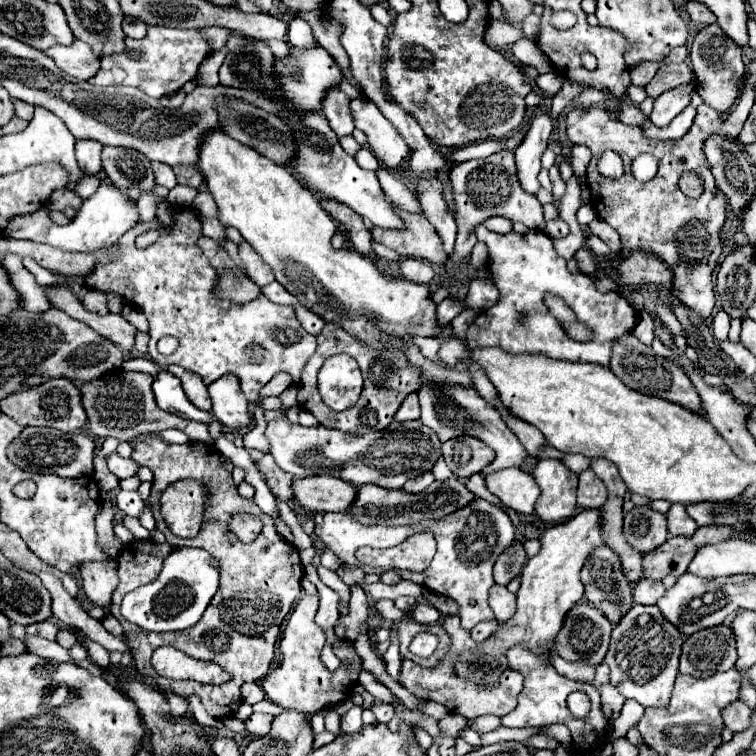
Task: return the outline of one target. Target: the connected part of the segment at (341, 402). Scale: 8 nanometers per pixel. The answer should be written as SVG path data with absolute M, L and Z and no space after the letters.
M339 354L325 360L318 373L318 390L333 412L355 406L362 389L363 377L355 358Z

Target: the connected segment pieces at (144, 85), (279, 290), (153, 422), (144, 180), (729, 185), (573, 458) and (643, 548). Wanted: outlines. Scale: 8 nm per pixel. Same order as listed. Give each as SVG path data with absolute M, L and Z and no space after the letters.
M149 26L147 36L143 40L133 40L127 36L125 46L131 50L133 48L141 50L141 58L133 60L127 56L127 52L101 56L101 68L87 82L135 86L153 98L161 98L165 94L173 94L181 90L185 82L193 80L197 76L197 68L201 60L211 52L211 46L205 42L205 38L197 30L179 30L179 28L167 28L167 26Z
M269 284L269 286L261 288L261 290L263 290L263 294L265 294L271 302L275 302L275 304L287 304L287 306L299 304L299 300L297 300L295 296L291 296L281 284Z
M115 370L109 376L103 376L95 382L79 384L79 390L83 392L83 408L89 418L91 434L101 438L115 436L117 440L127 442L145 432L161 432L167 428L177 428L185 432L185 428L189 428L191 442L211 444L207 424L185 420L181 416L175 416L171 412L163 412L161 408L157 408L151 392L151 384L153 384L153 376L141 374L141 372L125 372L125 370Z
M105 146L101 152L101 162L111 184L119 190L139 188L143 194L155 194L153 188L157 184L151 162L141 152L135 152L131 148Z
M711 134L703 142L703 152L711 164L717 186L727 194L733 212L739 216L743 204L747 204L755 192L751 162L741 142L733 142L725 134Z
M563 454L561 462L563 462L565 466L569 466L571 472L579 474L579 472L583 472L583 470L589 468L589 462L591 462L591 460L589 460L587 456L583 456L583 454Z
M635 506L623 518L623 534L637 552L651 552L667 540L665 516L649 506Z

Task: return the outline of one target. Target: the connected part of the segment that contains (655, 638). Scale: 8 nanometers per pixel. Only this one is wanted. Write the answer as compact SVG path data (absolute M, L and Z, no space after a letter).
M633 606L627 616L613 628L609 652L605 656L611 668L611 684L625 696L643 706L667 706L673 690L673 682L679 674L681 646L687 636L671 624L657 606Z

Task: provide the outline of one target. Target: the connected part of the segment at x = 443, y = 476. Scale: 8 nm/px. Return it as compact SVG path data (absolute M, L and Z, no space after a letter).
M443 456L439 457L439 460L435 463L435 466L432 468L432 473L437 481L445 481L453 477L453 473L448 468L446 462L444 461Z

